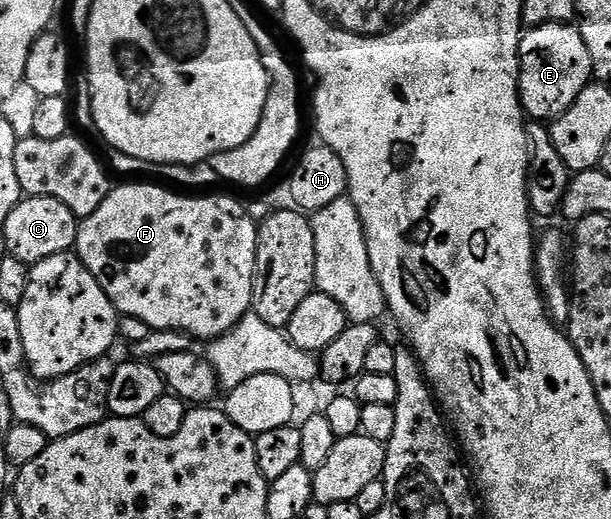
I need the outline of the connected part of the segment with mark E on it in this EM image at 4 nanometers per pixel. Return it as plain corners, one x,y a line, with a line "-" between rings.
548,22
542,26
526,29
521,35
521,108
533,120
552,120
558,118
575,98
583,92
585,86
590,85
593,78
593,61
591,52
587,52
587,44
583,40
580,29
576,25
564,22

